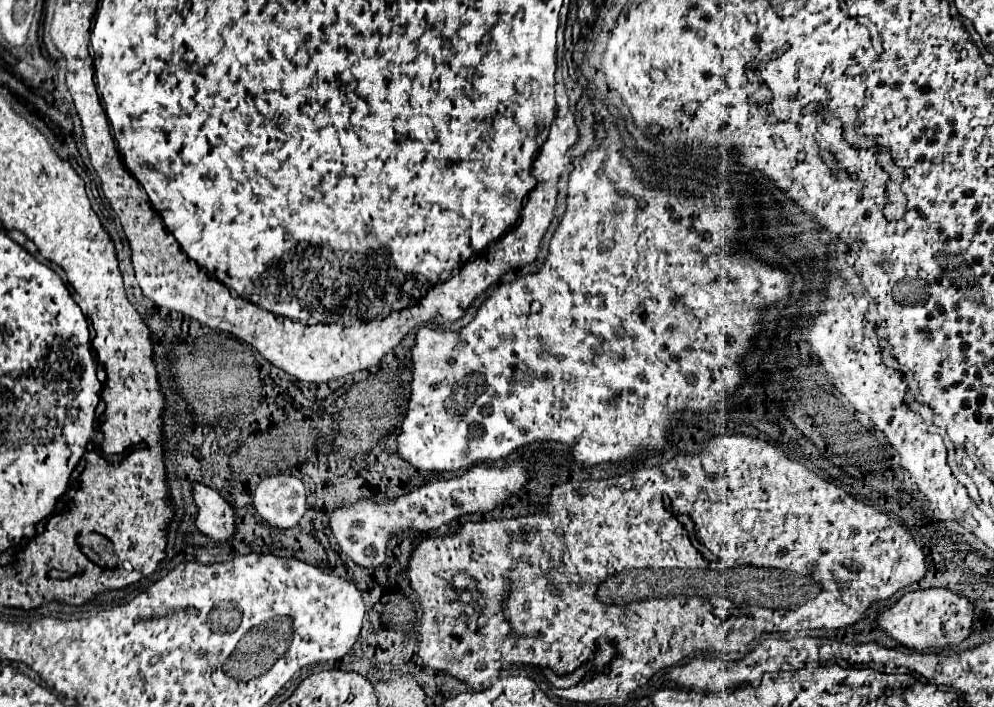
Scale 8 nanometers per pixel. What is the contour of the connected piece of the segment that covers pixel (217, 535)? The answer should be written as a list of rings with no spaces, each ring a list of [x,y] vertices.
[[[192,483],[192,497],[198,507],[196,527],[218,543],[228,541],[234,535],[234,509],[218,495],[216,489]]]

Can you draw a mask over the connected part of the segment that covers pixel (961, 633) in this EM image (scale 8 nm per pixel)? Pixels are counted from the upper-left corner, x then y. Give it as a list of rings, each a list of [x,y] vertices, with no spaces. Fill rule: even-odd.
[[[918,589],[900,597],[890,609],[880,611],[876,625],[898,643],[916,651],[924,651],[928,647],[944,647],[950,643],[956,645],[970,635],[972,603],[948,589]]]

